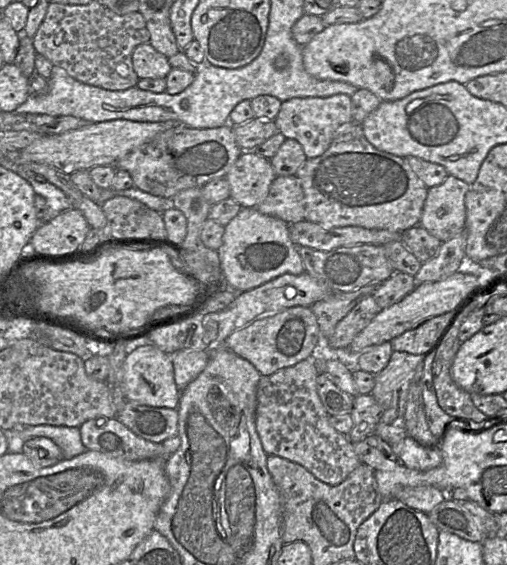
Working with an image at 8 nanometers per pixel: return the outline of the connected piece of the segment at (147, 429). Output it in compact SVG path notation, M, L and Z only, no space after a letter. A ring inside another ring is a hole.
M126 401L116 417L137 436L155 443L178 435L178 411Z

